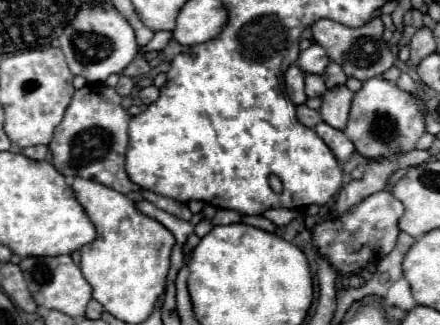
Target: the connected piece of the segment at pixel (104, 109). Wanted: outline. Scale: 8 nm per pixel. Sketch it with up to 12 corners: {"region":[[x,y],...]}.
{"region":[[103,83],[81,87],[49,143],[65,177],[140,191],[125,173],[131,115]]}

